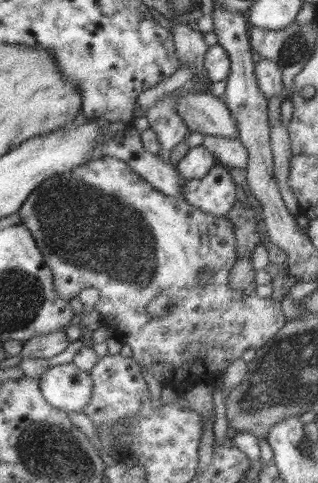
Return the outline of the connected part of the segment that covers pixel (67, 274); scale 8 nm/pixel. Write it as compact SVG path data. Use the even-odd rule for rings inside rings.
M101 156L85 161L82 165L74 166L65 174L56 174L52 177L44 178L43 181L29 192L28 197L25 198L25 202L21 204L21 208L16 214L21 217L21 222L33 237L34 243L41 251L45 264L51 271L54 293L59 298L68 301L71 298L75 298L84 288L91 287L98 290L100 299L93 305L93 308L102 316L104 326L113 328L116 331L116 340L129 346L132 352L131 357L133 357L133 360L135 360L140 368L146 368L162 387L169 386L178 394L187 390L192 382L200 382L204 372L215 374L215 372L218 373L220 370L225 370L226 366L232 360L239 359L247 348L255 350L263 346L287 320L281 313L281 304L274 298L258 298L253 294L242 298L241 293L243 290L231 290L228 287L228 274L237 258L234 251L234 226L231 226L230 220L226 216L207 215L185 203L180 196L167 196L155 190L149 183L145 182L140 176L137 176L126 162L118 158ZM205 267L213 269L214 273L208 282L200 282L198 274ZM159 295L169 297L173 308L165 316L151 318L146 313L145 305L148 304L151 298L158 297Z

